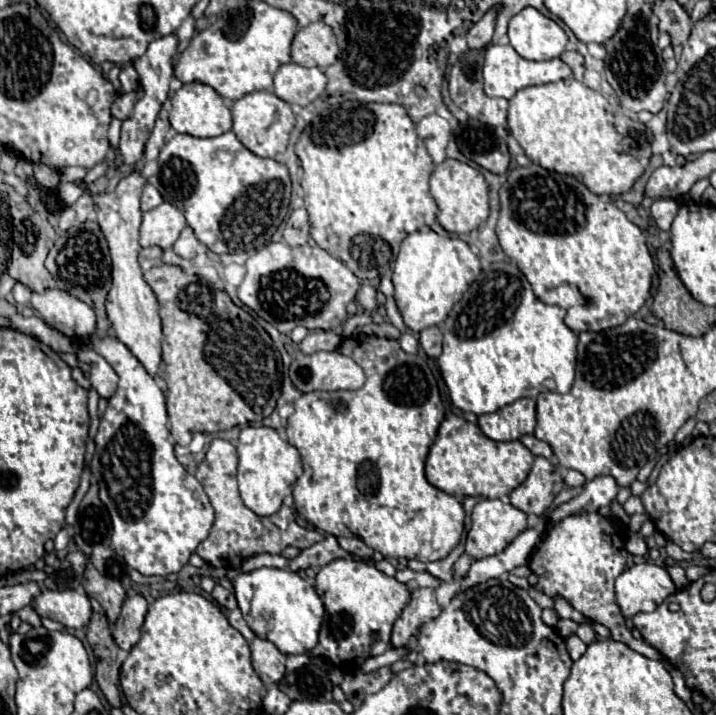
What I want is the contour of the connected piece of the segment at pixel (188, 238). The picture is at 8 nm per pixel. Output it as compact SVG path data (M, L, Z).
M185 227L185 229L181 231L181 237L177 239L177 243L173 245L175 253L181 255L183 259L193 259L195 253L197 253L197 247L199 247L199 241L197 241L197 237L193 235L193 229L191 229L191 227Z

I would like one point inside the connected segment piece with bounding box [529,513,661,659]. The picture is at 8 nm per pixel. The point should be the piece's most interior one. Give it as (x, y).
(581, 557)

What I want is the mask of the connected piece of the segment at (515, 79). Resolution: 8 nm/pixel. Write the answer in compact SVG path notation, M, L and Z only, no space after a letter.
M489 45L485 49L485 65L483 65L483 81L485 81L485 93L489 97L503 97L511 99L519 89L531 87L531 85L545 85L553 81L561 81L571 77L571 69L561 59L551 61L527 61L517 55L517 51L511 45Z

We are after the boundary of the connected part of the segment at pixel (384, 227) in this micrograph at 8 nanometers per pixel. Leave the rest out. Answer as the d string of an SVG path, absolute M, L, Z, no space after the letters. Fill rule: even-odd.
M345 101L331 115L315 117L303 129L295 145L295 155L301 159L301 167L305 171L301 187L305 191L303 199L311 221L311 237L315 243L331 257L345 263L357 277L365 277L365 273L377 273L379 267L389 265L391 259L397 257L405 235L424 226L435 231L438 207L429 195L431 175L439 163L452 159L447 157L446 150L450 140L455 140L454 129L450 121L439 115L427 115L417 125L413 125L405 107L395 103ZM357 235L371 235L383 241L383 245L373 245L373 251L371 247L355 247L353 241Z

